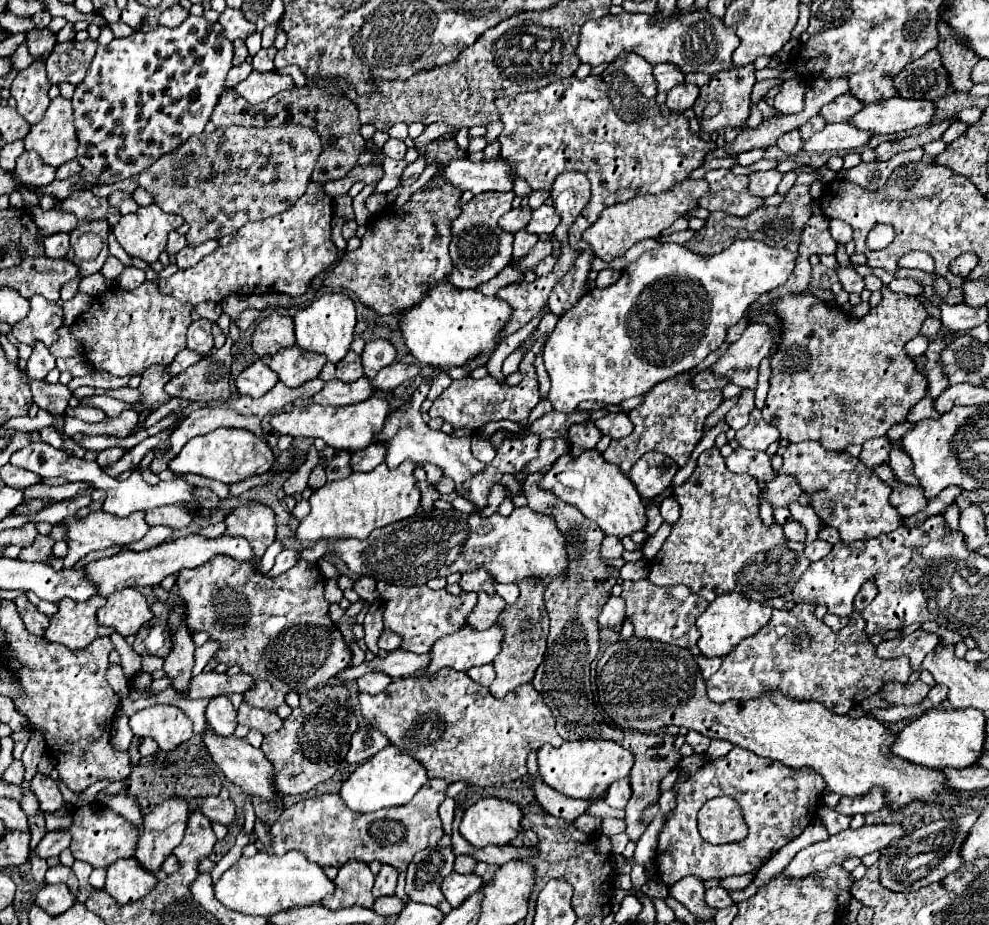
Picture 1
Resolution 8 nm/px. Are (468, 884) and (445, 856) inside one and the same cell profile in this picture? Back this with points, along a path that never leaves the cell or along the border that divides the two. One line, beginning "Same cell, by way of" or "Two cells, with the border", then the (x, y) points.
Two cells, with the border (453, 908), (441, 892), (441, 886), (442, 881), (454, 872)

